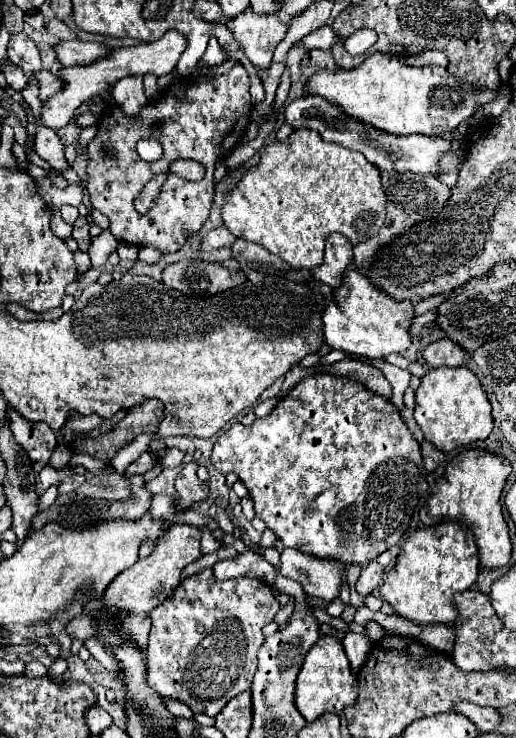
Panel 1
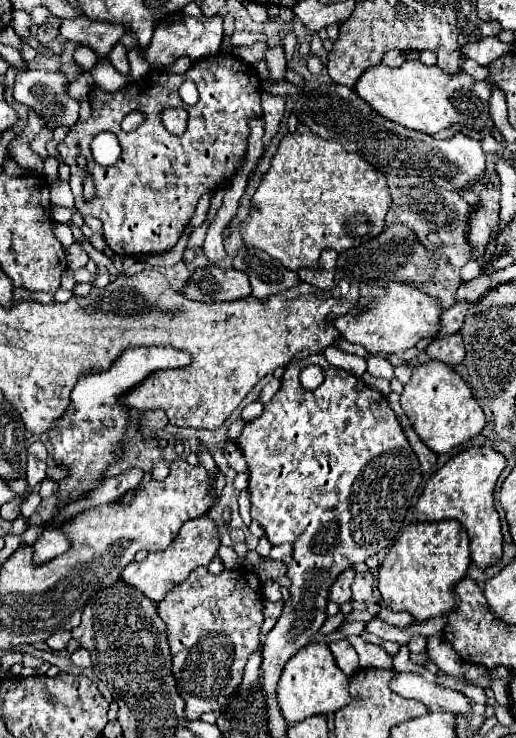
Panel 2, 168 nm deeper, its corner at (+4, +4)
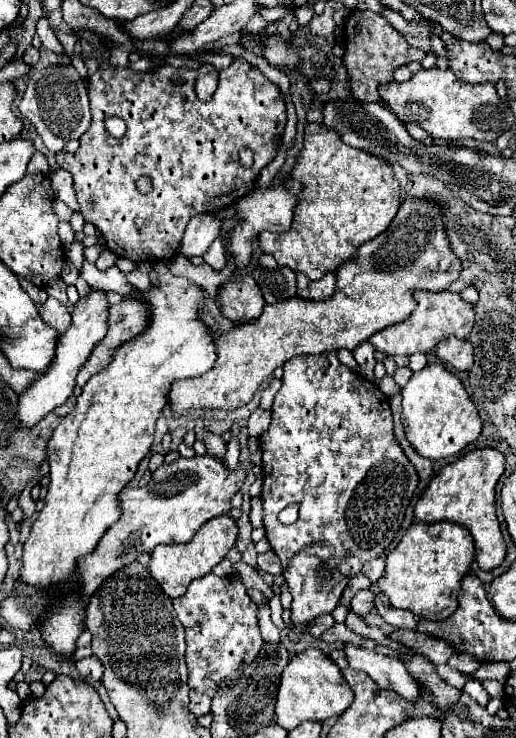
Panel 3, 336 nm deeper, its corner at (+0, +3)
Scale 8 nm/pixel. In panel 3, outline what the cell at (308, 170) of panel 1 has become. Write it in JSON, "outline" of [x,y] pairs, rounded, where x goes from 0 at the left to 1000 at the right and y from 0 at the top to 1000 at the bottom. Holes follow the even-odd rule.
{"outline":[[[620,167],[593,169],[589,199],[554,243],[585,251],[574,264],[566,308],[539,318],[512,313],[500,321],[504,337],[605,381],[624,378],[632,367],[651,367],[663,354],[686,348],[702,329],[756,305],[775,280],[775,256],[760,226],[725,210],[682,202]]]}

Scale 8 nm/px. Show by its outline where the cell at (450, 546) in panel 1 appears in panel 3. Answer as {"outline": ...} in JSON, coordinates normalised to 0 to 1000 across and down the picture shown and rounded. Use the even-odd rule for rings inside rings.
{"outline":[[[853,706],[853,709],[802,709],[779,733],[748,755],[748,774],[733,785],[736,801],[767,825],[791,825],[818,839],[864,839],[884,822],[884,798],[919,760],[919,733],[903,714]]]}

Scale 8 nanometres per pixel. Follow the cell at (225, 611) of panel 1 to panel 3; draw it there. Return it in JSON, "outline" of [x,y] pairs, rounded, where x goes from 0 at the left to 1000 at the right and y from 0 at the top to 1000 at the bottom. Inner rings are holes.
{"outline":[[[403,776],[376,785],[364,801],[337,812],[337,825],[360,852],[360,901],[368,931],[368,963],[380,972],[407,966],[415,936],[430,925],[453,925],[469,904],[492,896],[508,879],[500,855],[500,820],[481,809],[473,790],[457,779],[419,782]]]}

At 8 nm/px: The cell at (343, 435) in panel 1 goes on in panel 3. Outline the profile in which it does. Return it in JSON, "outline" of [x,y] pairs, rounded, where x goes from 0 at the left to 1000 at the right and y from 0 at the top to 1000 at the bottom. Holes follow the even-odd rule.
{"outline":[[[651,476],[562,486],[550,495],[547,527],[527,549],[523,579],[500,592],[508,608],[508,687],[512,717],[531,749],[550,768],[547,779],[570,809],[566,847],[558,866],[578,871],[597,847],[655,820],[678,779],[694,779],[702,766],[725,755],[744,755],[764,738],[783,695],[810,657],[810,641],[764,592],[756,538],[717,514],[678,503],[655,489]],[[562,682],[581,684],[581,701],[566,711],[547,711],[539,695]]]}

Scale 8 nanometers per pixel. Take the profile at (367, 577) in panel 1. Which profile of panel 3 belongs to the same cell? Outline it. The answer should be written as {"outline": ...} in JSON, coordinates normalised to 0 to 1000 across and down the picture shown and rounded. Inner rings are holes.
{"outline":[[[702,798],[682,812],[682,828],[690,833],[709,833],[725,822],[725,804],[717,798]]]}

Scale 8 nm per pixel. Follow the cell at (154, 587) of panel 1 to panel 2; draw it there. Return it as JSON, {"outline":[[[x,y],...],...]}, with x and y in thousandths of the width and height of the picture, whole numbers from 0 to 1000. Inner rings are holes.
{"outline":[[[403,699],[364,705],[349,718],[345,732],[337,732],[314,748],[291,748],[275,762],[248,764],[236,772],[236,786],[252,789],[260,797],[275,799],[275,805],[295,810],[298,816],[310,816],[337,794],[357,789],[372,772],[380,772],[384,767],[403,767],[407,759],[419,753],[422,740],[426,740],[426,724],[419,718],[415,705],[407,705]]]}

